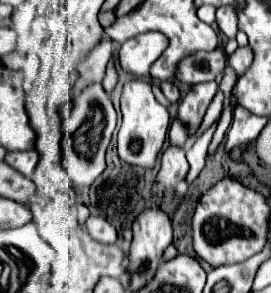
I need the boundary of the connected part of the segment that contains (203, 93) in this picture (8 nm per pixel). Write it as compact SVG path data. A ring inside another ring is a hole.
M216 81L200 83L200 85L194 85L192 91L188 91L188 95L180 101L178 119L186 125L188 139L194 139L194 135L196 135L196 131L204 119L204 113L208 109L212 97L216 95L216 91L218 91Z

